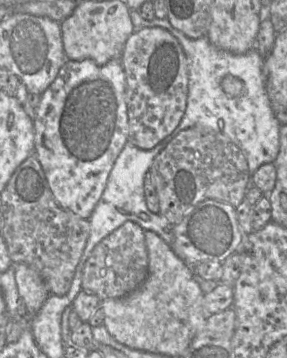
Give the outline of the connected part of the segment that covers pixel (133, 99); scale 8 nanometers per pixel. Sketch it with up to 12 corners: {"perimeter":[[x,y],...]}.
{"perimeter":[[144,27],[121,54],[128,142],[151,150],[179,125],[188,66]]}

